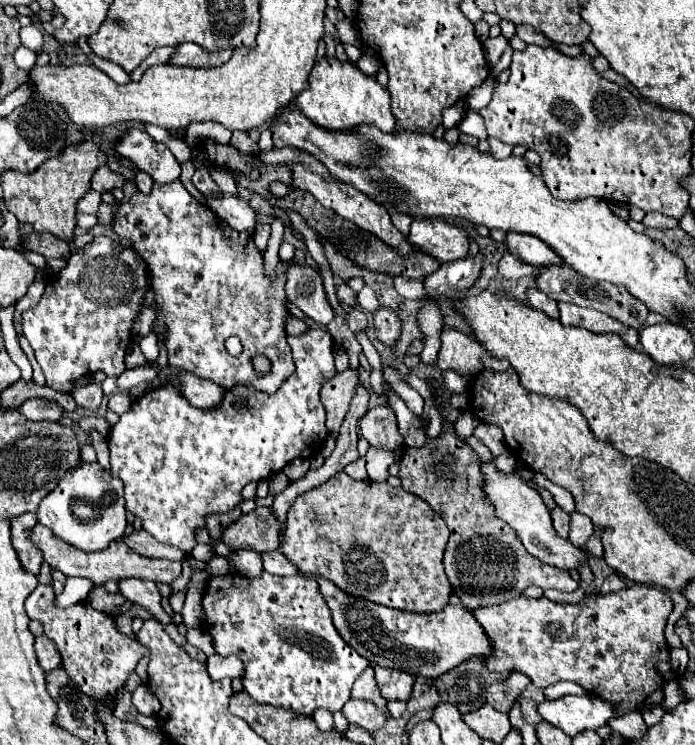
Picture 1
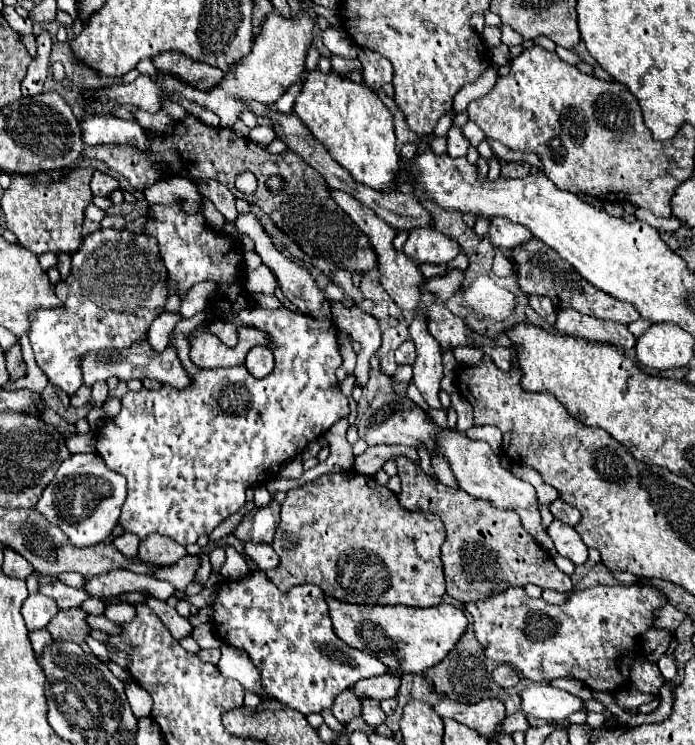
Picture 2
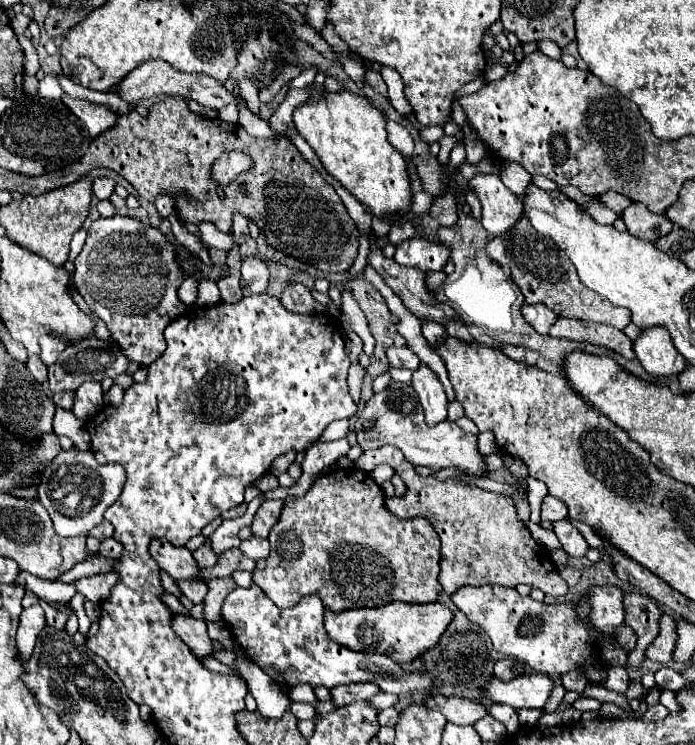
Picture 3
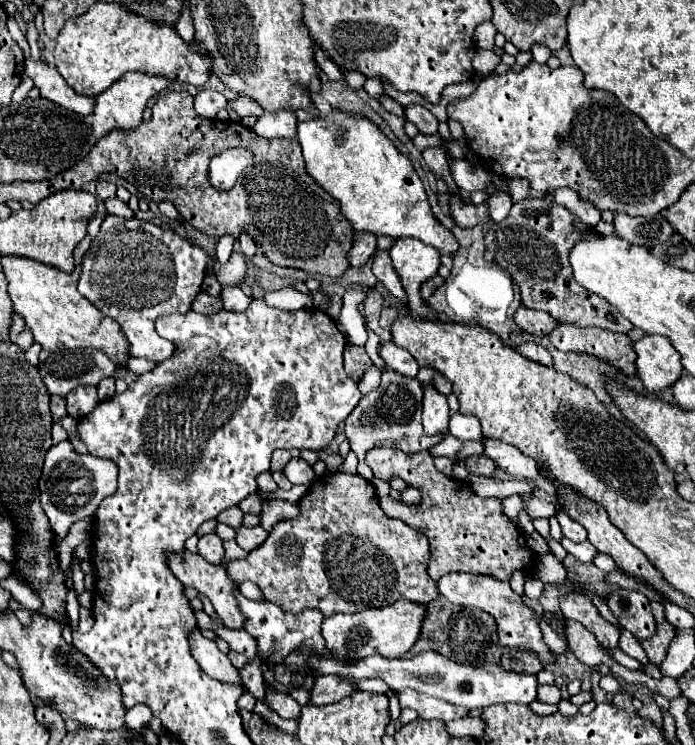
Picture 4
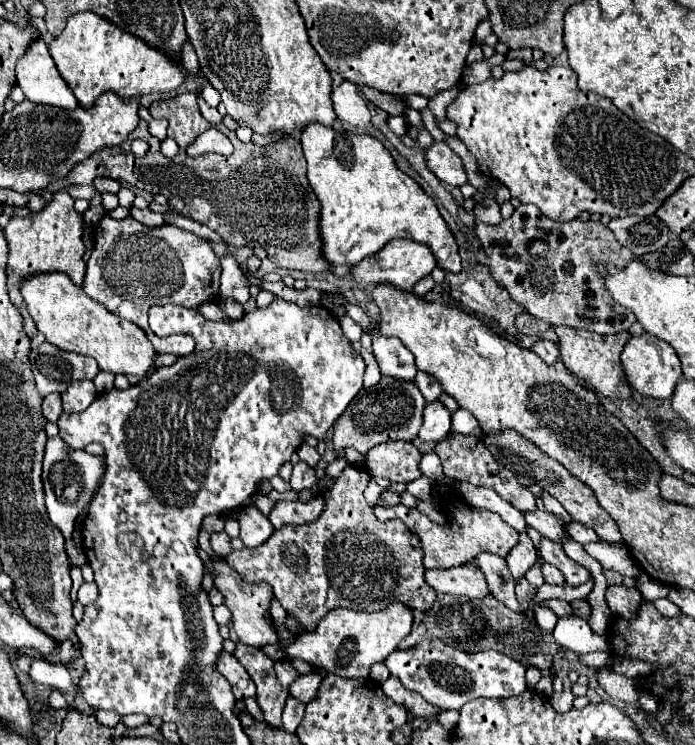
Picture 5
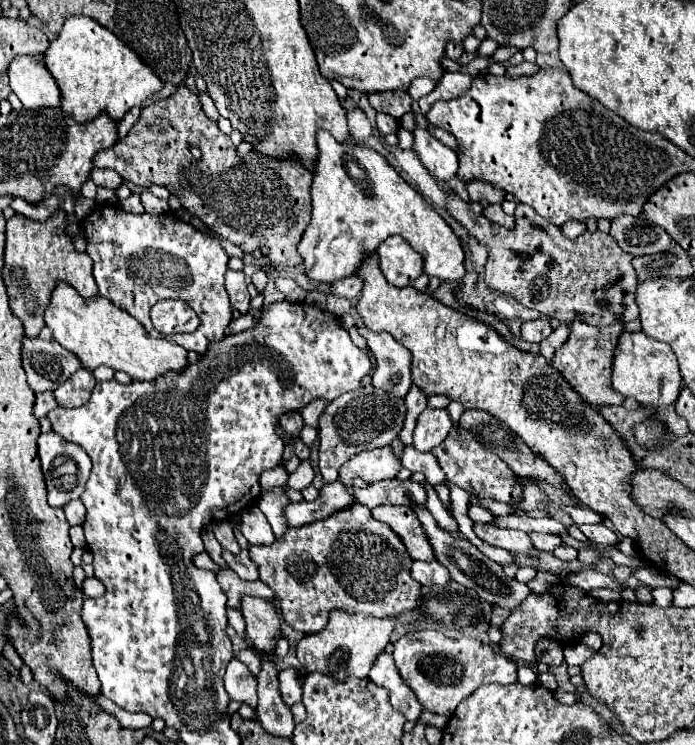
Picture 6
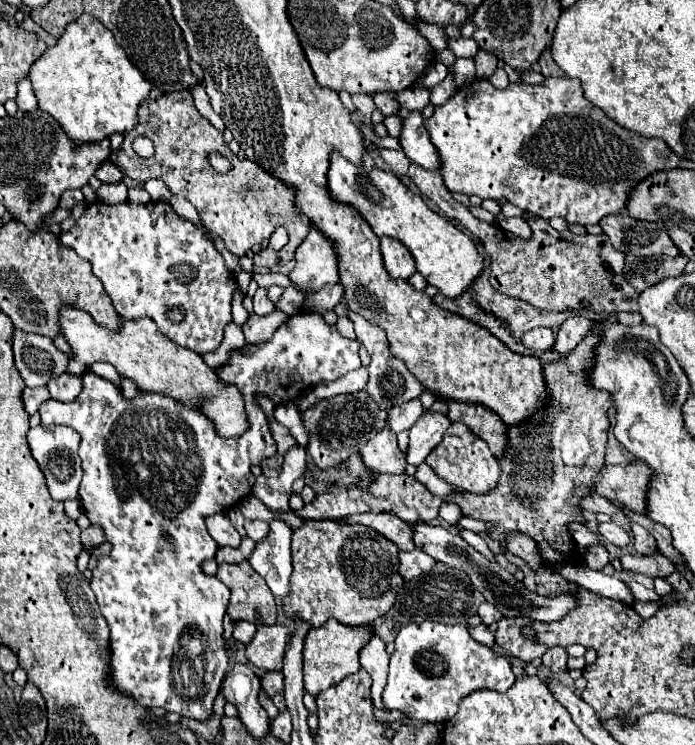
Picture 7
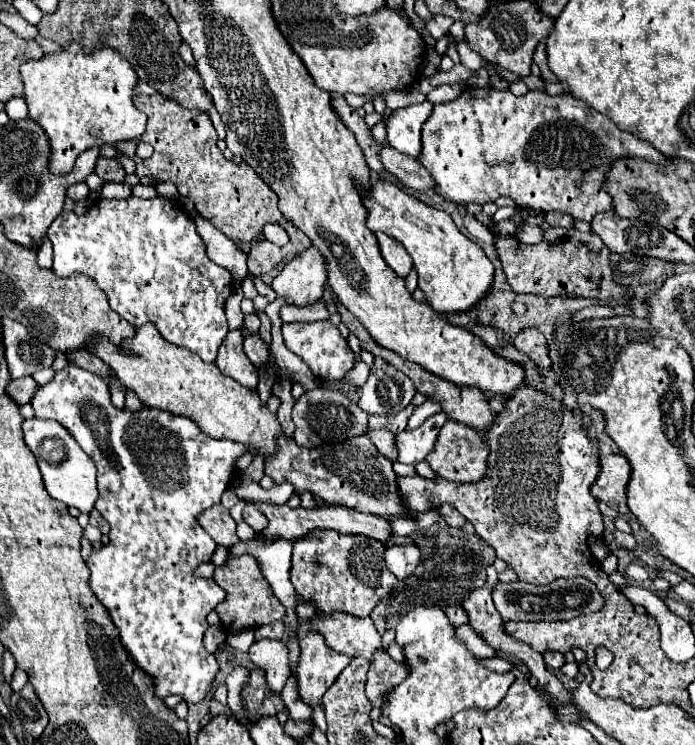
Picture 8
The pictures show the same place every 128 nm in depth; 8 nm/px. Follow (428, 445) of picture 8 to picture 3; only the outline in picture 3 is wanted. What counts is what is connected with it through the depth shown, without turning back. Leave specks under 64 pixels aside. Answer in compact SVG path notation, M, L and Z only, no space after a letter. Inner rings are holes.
M420 364L418 370L414 372L412 388L416 390L416 394L420 398L420 404L424 408L426 424L434 426L438 422L442 422L446 418L448 400L446 400L446 394L442 390L442 384L440 384L438 376L426 364Z

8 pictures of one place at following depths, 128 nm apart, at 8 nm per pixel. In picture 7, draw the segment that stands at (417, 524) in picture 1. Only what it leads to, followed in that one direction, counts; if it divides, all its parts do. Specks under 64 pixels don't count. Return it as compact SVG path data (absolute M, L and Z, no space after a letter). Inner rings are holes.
M386 428L386 432L378 432L370 444L364 444L360 458L364 466L376 474L402 474L406 468L406 458L398 450L396 434L390 428ZM320 520L294 528L294 572L290 576L290 594L282 606L284 616L290 622L294 618L308 622L312 628L326 624L332 616L348 626L372 624L390 612L404 586L404 578L398 574L398 552L400 548L392 540L362 524Z

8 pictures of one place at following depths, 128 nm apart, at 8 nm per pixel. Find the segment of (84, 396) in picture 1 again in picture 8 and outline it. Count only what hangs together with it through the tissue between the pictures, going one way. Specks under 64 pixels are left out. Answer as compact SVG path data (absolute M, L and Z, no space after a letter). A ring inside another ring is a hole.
M26 376L26 378L22 378L22 380L12 380L12 382L10 382L10 388L8 388L8 394L10 394L20 406L24 406L24 404L30 404L30 402L32 402L36 390L38 390L38 384L32 380L32 376Z

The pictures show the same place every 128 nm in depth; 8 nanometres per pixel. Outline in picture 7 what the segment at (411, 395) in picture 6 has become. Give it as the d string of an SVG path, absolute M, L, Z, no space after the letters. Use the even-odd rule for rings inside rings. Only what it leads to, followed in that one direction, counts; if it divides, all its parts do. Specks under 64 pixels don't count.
M418 398L400 404L390 414L390 430L394 430L396 434L400 434L404 430L410 430L414 426L414 422L422 416L422 412L424 412L424 408L422 408Z

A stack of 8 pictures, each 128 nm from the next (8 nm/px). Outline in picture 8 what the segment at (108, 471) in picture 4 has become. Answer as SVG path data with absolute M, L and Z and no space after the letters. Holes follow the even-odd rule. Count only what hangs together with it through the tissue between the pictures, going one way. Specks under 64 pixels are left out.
M38 418L26 420L22 430L24 430L24 440L28 448L38 460L38 466L46 484L46 492L54 500L60 500L66 506L74 506L80 512L88 514L94 508L94 500L98 498L96 468L92 460L82 452L82 448L78 448L78 442L72 438L72 434L56 420L38 420Z

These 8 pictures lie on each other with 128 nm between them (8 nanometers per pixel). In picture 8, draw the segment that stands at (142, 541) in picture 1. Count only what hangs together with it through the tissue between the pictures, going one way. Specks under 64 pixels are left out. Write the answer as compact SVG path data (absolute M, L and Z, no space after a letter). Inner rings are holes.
M258 640L250 646L248 656L256 668L266 672L268 686L280 694L282 684L286 682L286 644L278 640Z

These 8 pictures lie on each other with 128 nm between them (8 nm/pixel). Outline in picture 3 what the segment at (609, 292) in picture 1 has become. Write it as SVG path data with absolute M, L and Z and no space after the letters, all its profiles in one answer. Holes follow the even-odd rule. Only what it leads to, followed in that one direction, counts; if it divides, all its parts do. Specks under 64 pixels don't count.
M522 216L518 224L506 232L506 236L492 238L486 244L486 252L492 260L496 260L500 266L510 270L512 282L522 290L528 304L546 304L550 310L554 310L558 316L566 318L582 318L588 322L600 322L610 324L614 328L624 328L632 322L632 312L626 308L612 306L608 300L586 288L578 276L574 266L568 262L566 254L552 242L546 240L546 236L538 236L538 232L530 226L530 222Z

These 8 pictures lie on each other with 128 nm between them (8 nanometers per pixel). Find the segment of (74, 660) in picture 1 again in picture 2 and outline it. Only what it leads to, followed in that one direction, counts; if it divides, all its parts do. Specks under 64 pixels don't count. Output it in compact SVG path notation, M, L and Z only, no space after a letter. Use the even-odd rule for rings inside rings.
M68 608L60 610L58 616L46 626L54 640L58 642L86 642L86 636L92 632L86 624L88 612L84 608Z

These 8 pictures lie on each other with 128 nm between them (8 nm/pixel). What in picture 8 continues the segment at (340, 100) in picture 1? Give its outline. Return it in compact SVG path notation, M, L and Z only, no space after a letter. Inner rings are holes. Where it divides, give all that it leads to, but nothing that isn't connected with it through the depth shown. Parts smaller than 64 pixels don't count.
M376 180L370 188L360 192L364 206L368 210L366 224L372 232L384 232L398 240L414 260L414 270L418 272L418 286L426 294L428 304L438 312L464 312L474 302L478 302L492 284L494 266L482 252L478 244L468 240L452 218L442 212L426 206L418 198L406 194L388 180ZM310 246L274 278L272 288L278 296L286 296L296 306L306 306L322 298L328 282L328 270L322 254Z

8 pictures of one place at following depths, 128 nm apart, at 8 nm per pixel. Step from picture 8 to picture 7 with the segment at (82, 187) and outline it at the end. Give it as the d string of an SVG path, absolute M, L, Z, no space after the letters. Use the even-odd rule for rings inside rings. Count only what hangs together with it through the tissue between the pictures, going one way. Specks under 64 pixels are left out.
M66 190L64 194L62 194L62 198L60 198L60 208L66 208L66 210L72 210L76 204L80 204L80 202L84 202L84 196L82 196L82 192L80 190Z

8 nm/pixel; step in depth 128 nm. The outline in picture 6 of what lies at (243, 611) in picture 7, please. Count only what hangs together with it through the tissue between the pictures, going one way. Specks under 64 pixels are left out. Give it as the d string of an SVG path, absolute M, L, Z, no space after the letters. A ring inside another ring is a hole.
M232 570L218 572L216 578L218 578L222 592L228 596L228 606L240 608L240 596L244 596L244 594L252 594L252 596L260 596L260 598L274 598L274 592L270 588L266 588L266 584L262 584L260 580L258 582L240 580L236 576L236 572L232 572Z

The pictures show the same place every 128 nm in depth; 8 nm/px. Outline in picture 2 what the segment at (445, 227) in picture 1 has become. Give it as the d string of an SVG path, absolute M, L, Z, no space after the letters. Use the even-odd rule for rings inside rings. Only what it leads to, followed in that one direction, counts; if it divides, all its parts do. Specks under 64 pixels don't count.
M434 226L414 228L404 244L404 252L416 262L448 264L460 254L460 244L454 238L444 236Z

